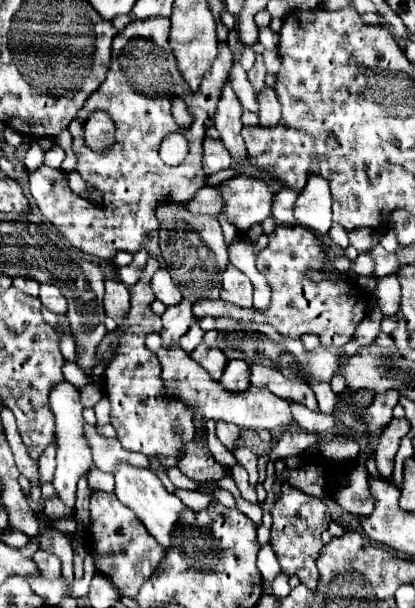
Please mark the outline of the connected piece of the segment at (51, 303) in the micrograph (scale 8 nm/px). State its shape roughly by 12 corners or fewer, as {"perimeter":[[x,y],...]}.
{"perimeter":[[53,283],[41,285],[39,299],[53,313],[67,311],[67,299]]}

